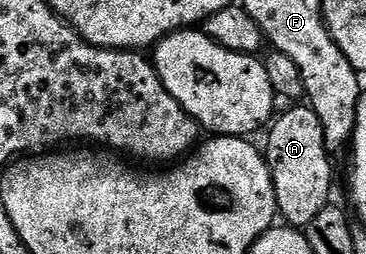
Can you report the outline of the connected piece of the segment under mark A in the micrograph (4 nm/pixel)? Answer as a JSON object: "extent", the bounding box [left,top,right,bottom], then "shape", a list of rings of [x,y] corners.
{"extent":[264,104,334,228],"shape":[[[294,104],[291,110],[286,110],[277,115],[273,119],[272,125],[269,127],[269,138],[266,141],[266,147],[264,149],[264,157],[267,162],[270,163],[270,175],[274,181],[274,191],[276,192],[276,200],[278,201],[278,213],[291,227],[294,228],[305,228],[309,222],[316,220],[316,216],[320,213],[323,208],[331,205],[332,198],[330,198],[330,189],[334,186],[334,170],[330,167],[330,158],[332,158],[331,151],[326,148],[326,137],[324,136],[324,127],[320,116],[316,116],[316,112],[310,109],[309,105],[306,104]]]}

